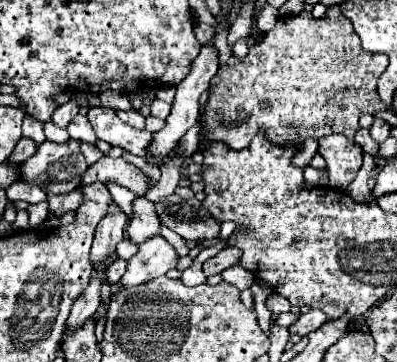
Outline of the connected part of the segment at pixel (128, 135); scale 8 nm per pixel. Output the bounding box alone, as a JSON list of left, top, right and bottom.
[86,107,152,157]

